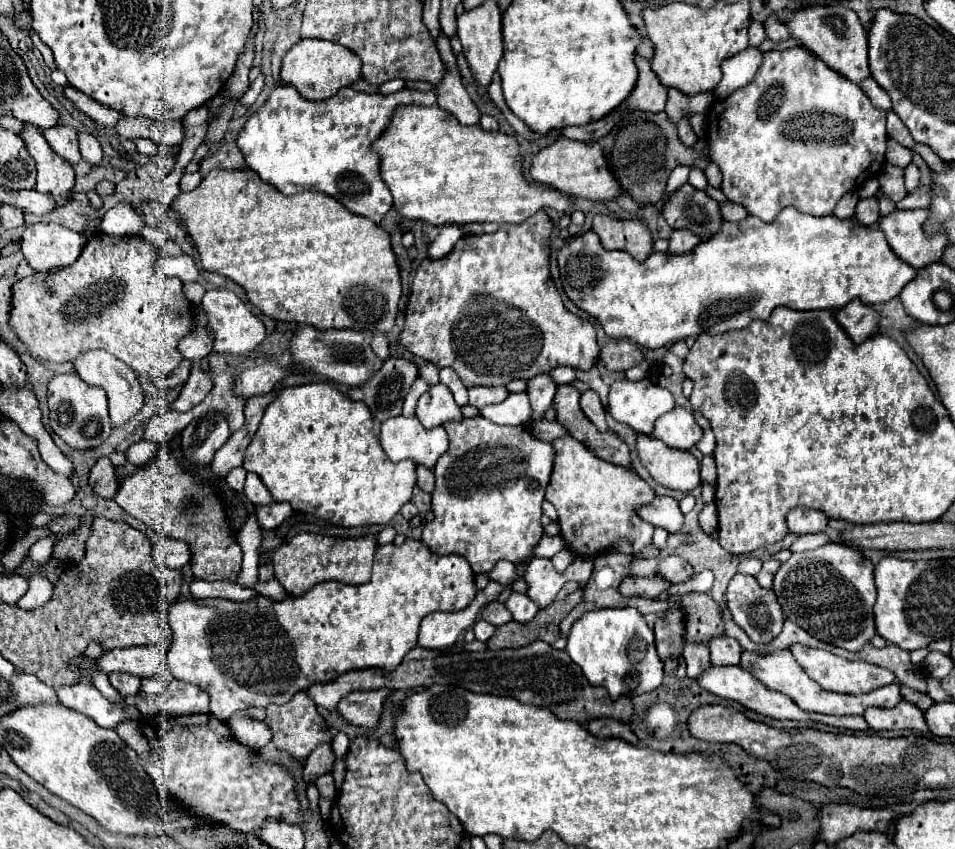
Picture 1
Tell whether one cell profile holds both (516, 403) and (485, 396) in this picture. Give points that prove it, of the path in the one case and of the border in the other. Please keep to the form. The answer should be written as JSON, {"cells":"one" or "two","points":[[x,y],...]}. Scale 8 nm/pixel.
{"cells":"two","points":[[481,411],[484,407],[503,403],[503,400],[506,400],[507,396],[509,396],[510,393]]}

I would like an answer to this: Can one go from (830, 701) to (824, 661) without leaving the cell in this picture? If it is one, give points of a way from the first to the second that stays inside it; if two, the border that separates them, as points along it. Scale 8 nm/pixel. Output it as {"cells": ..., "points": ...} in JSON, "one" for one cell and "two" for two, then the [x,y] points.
{"cells":"two","points":[[790,649],[795,660],[803,667],[809,678],[817,682],[824,691],[837,692],[837,694],[859,695],[896,683]]}

